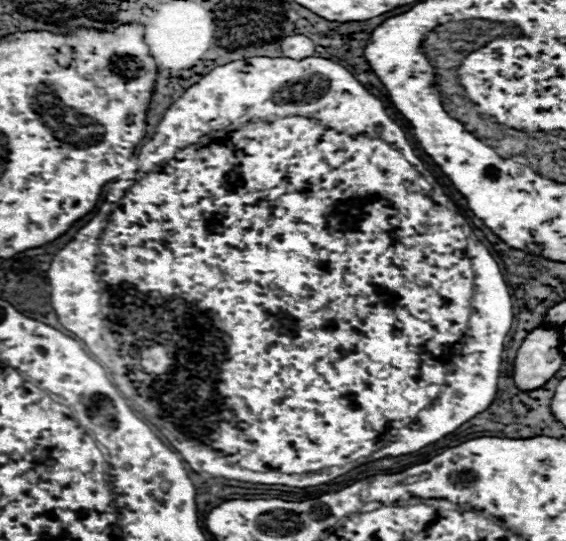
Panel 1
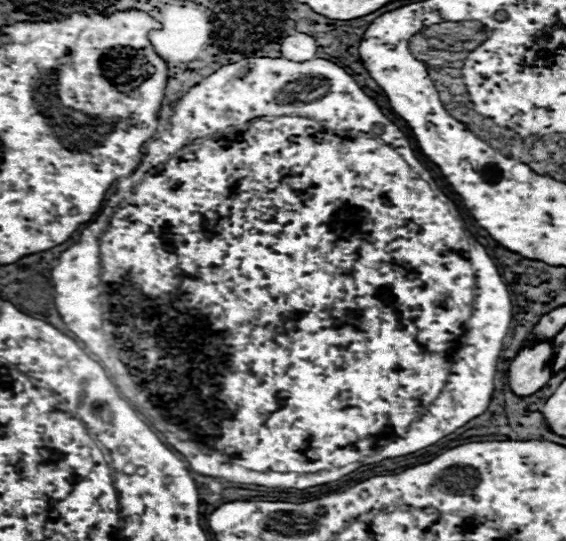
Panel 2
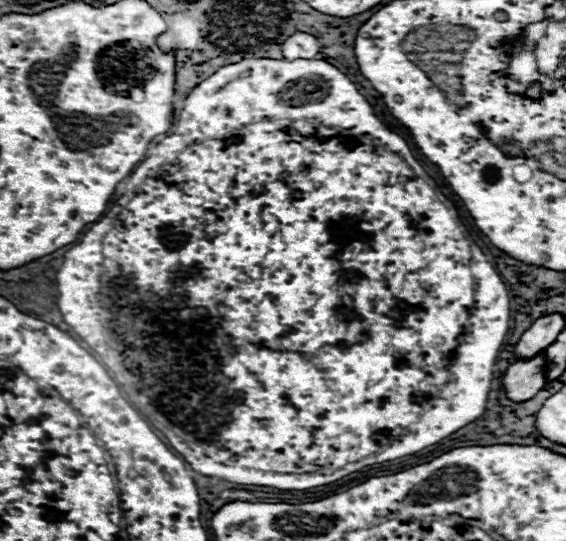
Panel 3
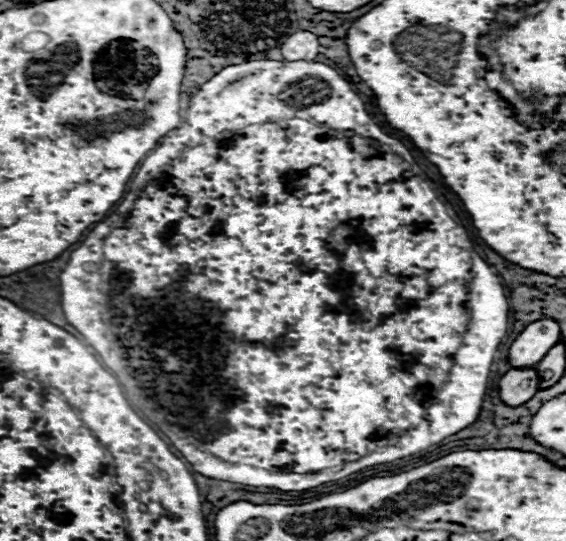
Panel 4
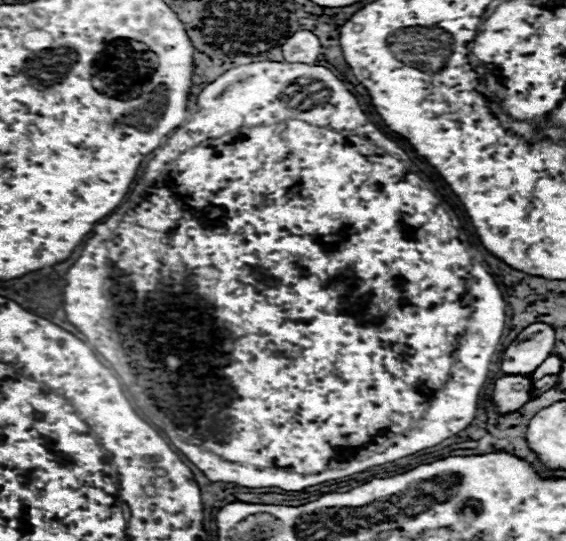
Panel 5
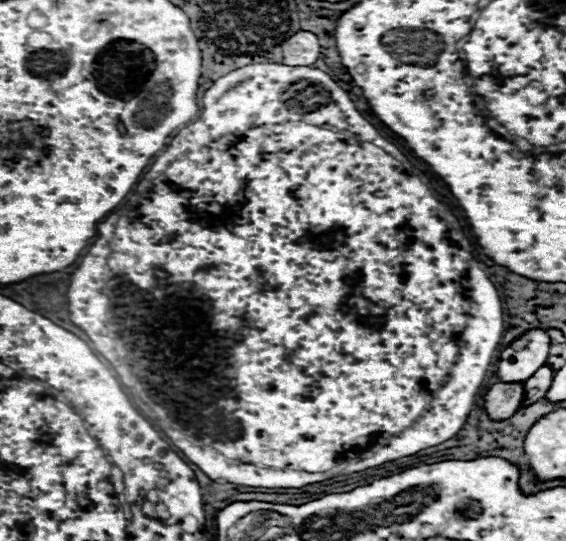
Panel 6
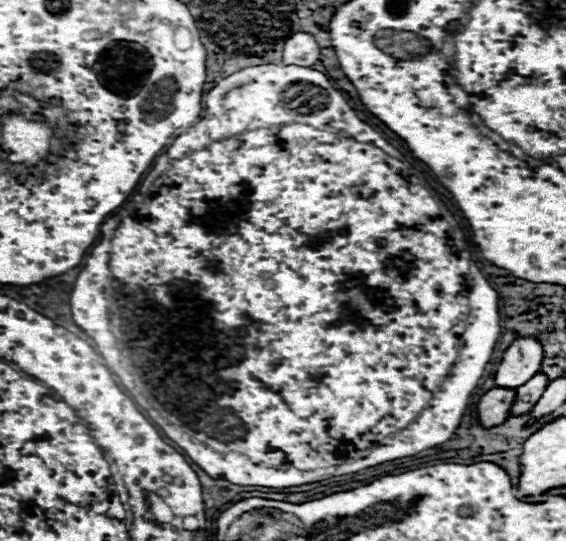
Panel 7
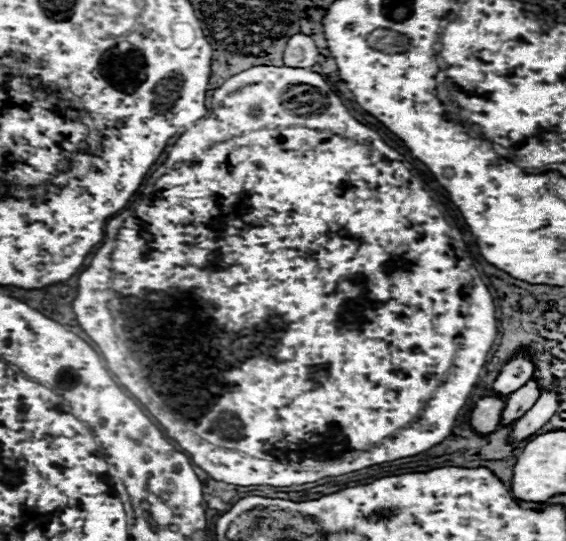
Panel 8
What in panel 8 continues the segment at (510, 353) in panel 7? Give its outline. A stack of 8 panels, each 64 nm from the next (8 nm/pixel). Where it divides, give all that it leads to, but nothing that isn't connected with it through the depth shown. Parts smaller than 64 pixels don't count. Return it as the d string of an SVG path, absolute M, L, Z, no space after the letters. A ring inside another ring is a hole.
M522 350L516 354L516 358L512 358L502 366L498 378L494 380L494 392L510 396L514 390L524 386L524 382L528 382L532 374L534 374L534 362L528 356L528 352Z

